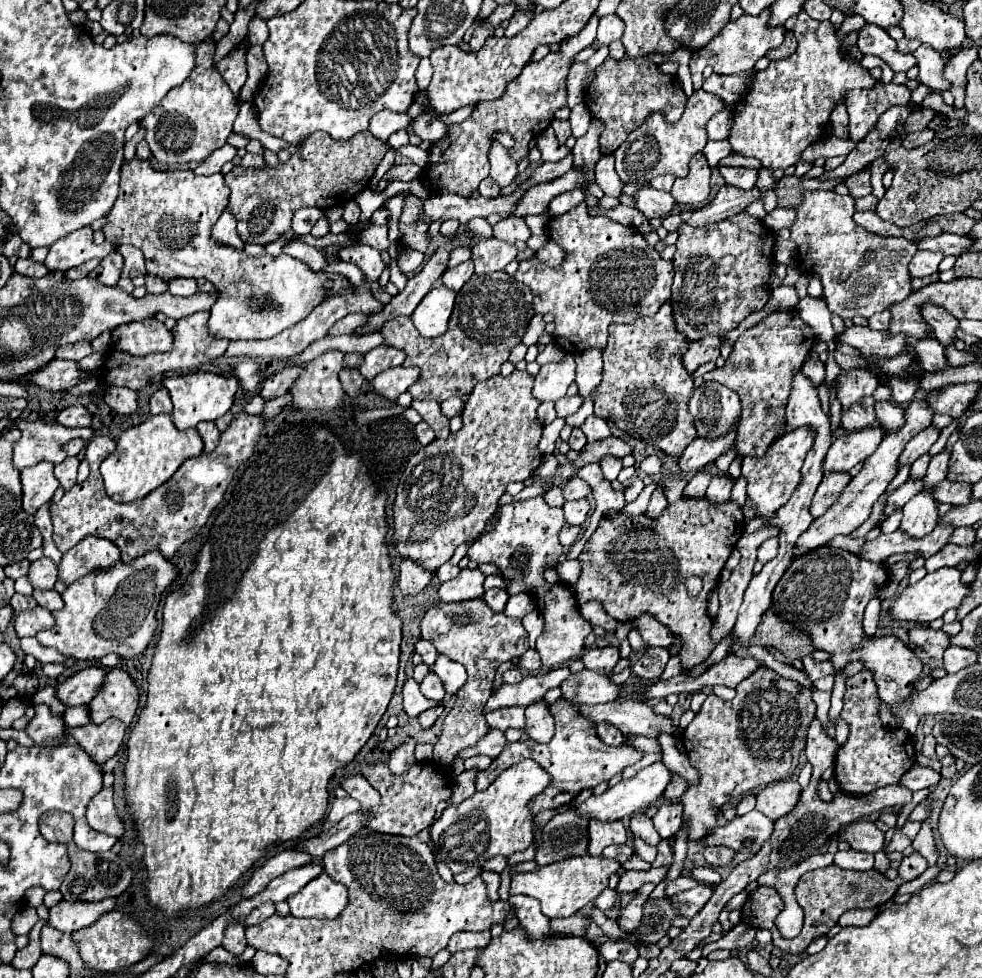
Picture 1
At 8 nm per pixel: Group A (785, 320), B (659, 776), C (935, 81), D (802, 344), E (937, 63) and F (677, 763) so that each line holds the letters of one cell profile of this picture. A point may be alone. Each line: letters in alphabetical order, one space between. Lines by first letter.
A D
B
C E
F

